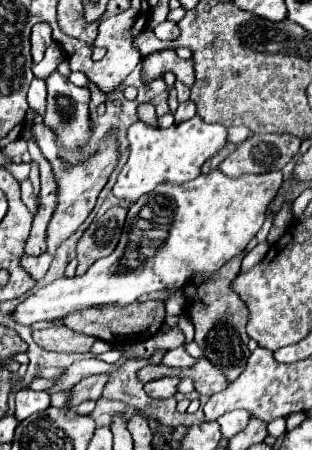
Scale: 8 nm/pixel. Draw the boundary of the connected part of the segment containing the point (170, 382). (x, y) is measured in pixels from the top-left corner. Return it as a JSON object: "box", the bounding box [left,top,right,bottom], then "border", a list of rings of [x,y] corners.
{"box":[145,378,179,398],"border":[[[159,378],[159,380],[147,382],[145,392],[151,398],[171,398],[177,392],[177,384],[179,384],[179,378]]]}

